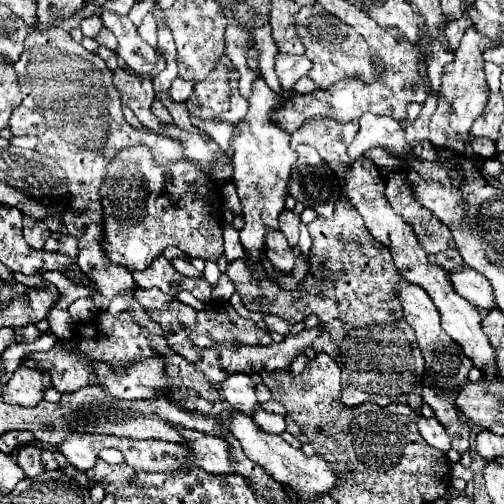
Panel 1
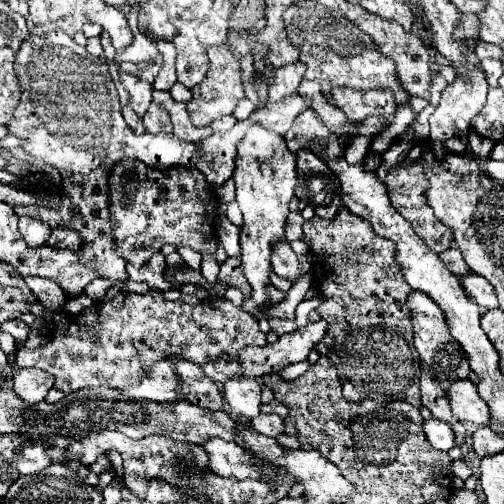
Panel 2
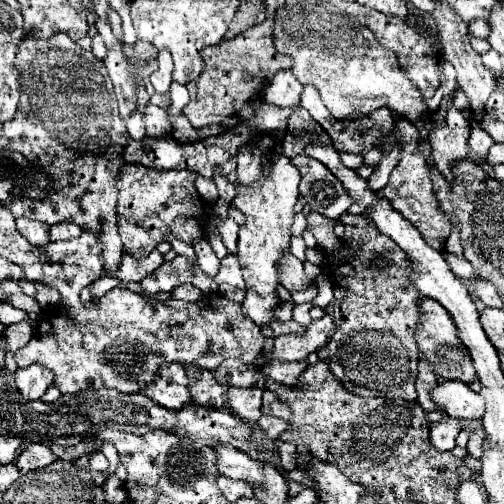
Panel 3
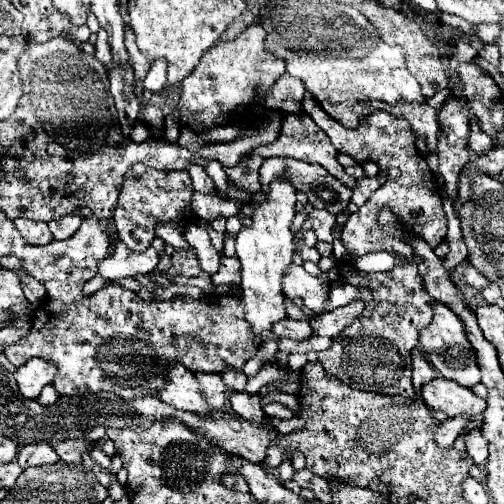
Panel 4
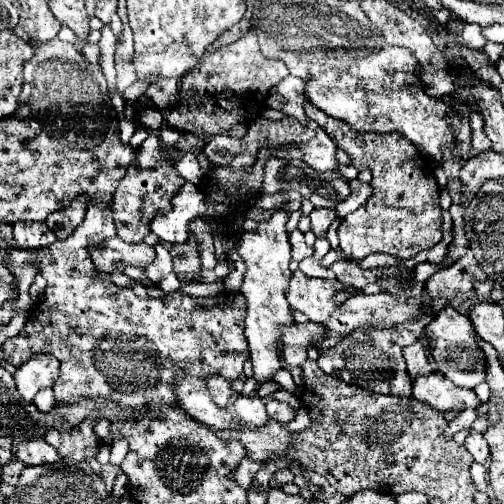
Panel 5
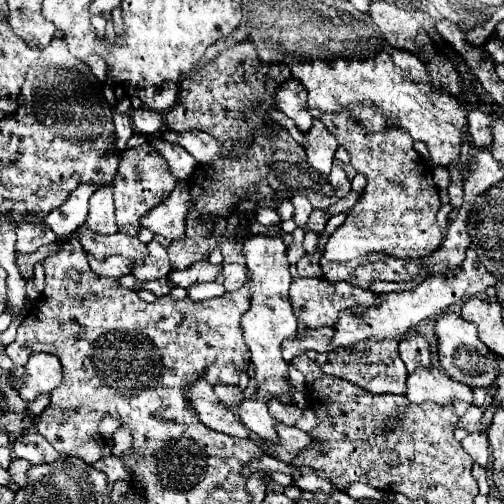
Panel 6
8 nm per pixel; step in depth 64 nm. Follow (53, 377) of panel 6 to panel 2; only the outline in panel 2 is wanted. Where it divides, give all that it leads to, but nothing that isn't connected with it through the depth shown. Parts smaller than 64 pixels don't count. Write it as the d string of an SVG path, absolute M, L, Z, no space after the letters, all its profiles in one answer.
M16 368L14 376L12 376L12 390L14 394L28 402L28 404L38 404L44 400L44 396L48 394L48 390L52 388L52 378L48 376L48 372L40 370L40 368Z

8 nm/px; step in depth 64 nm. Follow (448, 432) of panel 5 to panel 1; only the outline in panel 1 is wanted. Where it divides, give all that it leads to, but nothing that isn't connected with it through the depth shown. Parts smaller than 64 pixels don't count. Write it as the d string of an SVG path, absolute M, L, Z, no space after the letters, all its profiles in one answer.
M420 416L416 424L418 424L420 436L422 436L430 446L434 446L434 448L438 448L438 450L442 450L442 452L450 450L448 434L444 432L444 426L442 426L436 418L424 418L424 416Z

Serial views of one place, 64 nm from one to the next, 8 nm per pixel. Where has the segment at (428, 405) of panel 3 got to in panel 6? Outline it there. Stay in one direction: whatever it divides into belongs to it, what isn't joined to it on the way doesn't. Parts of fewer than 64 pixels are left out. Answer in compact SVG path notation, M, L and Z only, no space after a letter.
M414 336L412 340L402 340L400 342L400 358L404 360L408 374L414 372L416 368L430 368L430 350L428 342L422 336Z

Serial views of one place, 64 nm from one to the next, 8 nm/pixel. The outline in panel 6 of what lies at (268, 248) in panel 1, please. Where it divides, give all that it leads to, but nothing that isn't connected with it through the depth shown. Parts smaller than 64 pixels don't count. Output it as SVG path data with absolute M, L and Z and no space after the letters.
M294 276L292 284L290 284L288 298L290 298L290 304L292 304L298 320L302 320L306 326L318 328L318 326L334 326L338 320L338 314L342 310L368 308L368 304L372 304L372 300L376 300L376 294L370 290L362 290L358 286L352 286L348 282L328 282L324 278Z

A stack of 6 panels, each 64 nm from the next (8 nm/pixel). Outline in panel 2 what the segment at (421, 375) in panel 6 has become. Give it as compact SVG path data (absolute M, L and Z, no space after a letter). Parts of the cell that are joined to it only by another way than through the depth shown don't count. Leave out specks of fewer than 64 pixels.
M456 380L456 384L450 386L448 392L452 414L460 422L474 422L480 426L490 426L492 416L488 404L480 398L478 388L470 380Z

